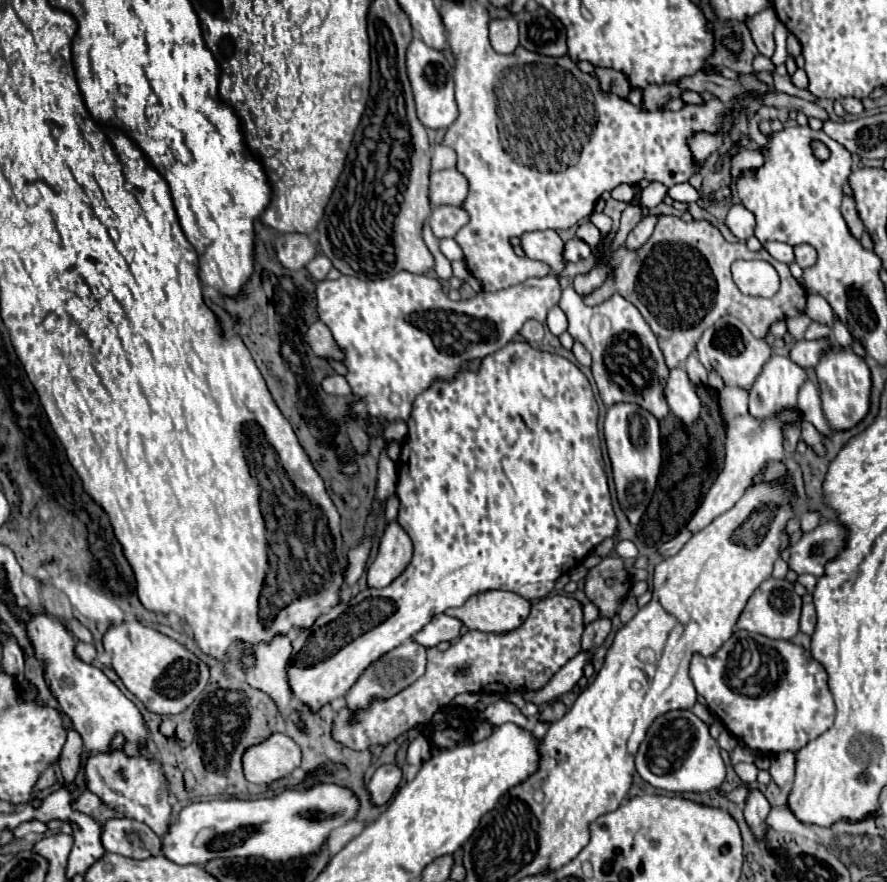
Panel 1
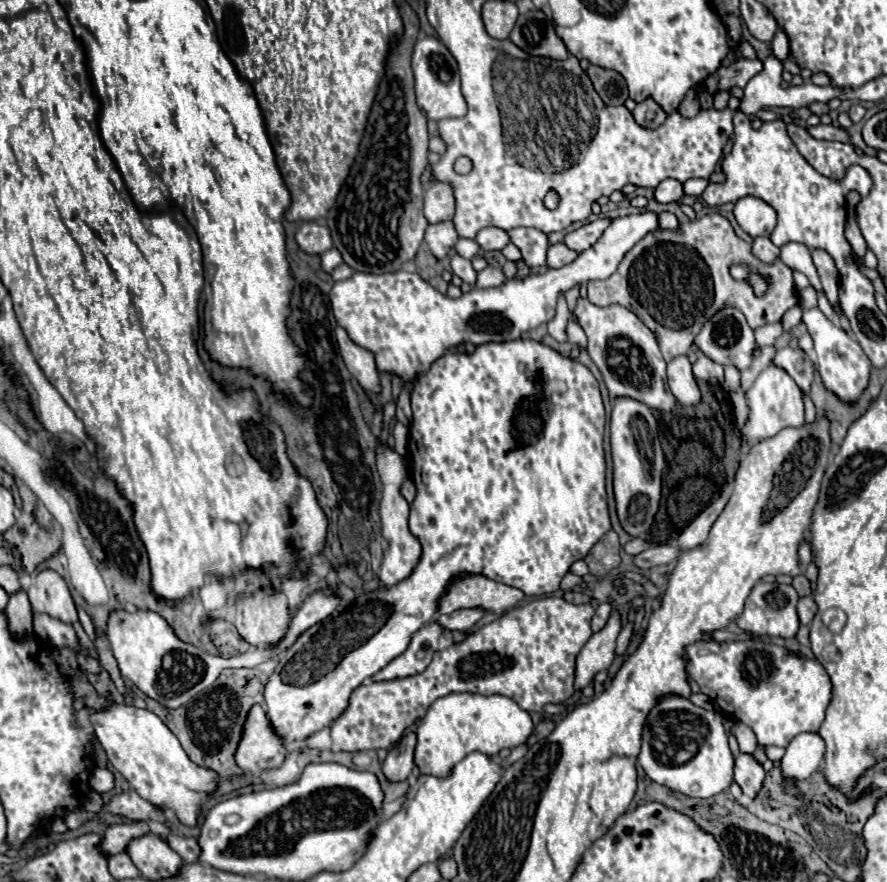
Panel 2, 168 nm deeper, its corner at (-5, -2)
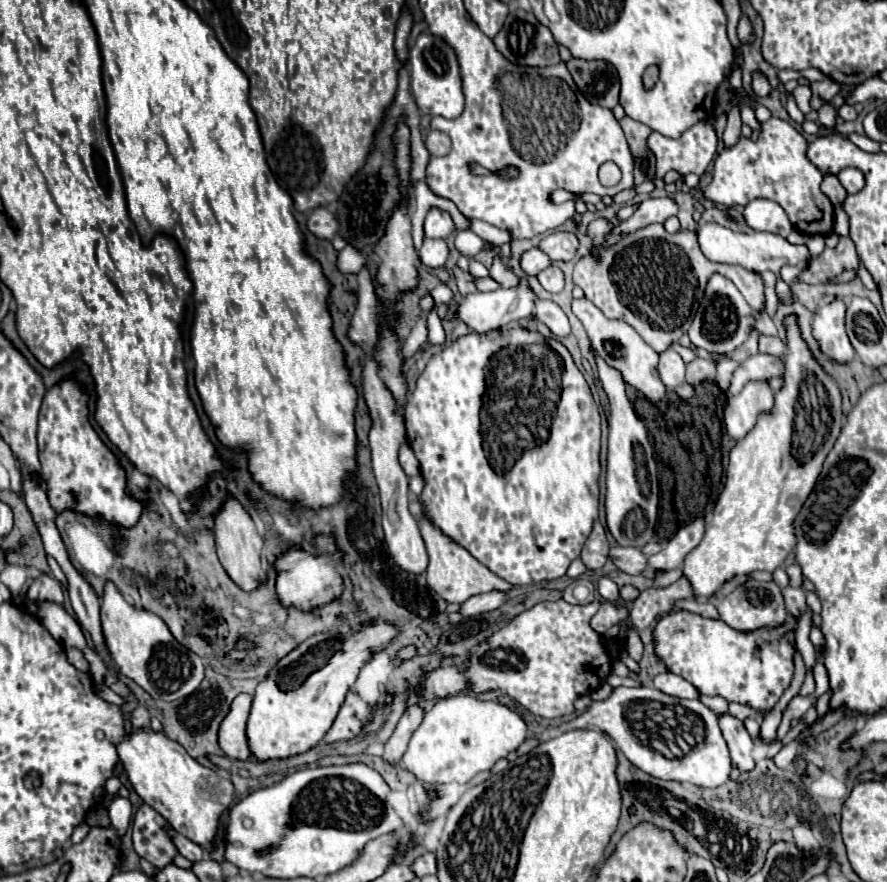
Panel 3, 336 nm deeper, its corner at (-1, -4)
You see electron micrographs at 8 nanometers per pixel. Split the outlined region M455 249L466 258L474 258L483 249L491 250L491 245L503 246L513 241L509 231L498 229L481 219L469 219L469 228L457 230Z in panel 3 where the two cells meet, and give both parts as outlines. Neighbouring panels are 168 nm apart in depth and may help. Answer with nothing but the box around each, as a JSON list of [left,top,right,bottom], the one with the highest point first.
[[469,219,513,246],[455,228,491,258]]

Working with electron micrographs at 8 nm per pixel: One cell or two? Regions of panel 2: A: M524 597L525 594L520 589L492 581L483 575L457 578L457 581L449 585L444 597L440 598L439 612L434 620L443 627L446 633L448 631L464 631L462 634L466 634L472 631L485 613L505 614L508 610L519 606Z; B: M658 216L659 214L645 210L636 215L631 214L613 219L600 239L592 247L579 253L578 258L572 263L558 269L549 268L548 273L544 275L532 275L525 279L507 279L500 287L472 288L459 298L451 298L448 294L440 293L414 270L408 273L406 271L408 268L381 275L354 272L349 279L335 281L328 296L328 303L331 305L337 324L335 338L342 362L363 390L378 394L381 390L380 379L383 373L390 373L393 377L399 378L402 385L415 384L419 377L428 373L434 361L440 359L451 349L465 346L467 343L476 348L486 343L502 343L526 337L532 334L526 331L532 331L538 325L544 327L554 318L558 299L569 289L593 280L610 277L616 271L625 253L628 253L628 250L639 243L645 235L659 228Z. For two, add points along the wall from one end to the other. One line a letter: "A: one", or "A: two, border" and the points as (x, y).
A: two, border (485, 612), (474, 607), (460, 608), (449, 613), (438, 613)
B: two, border (337, 326), (341, 326), (353, 341), (366, 348), (373, 355), (375, 368), (380, 374)

